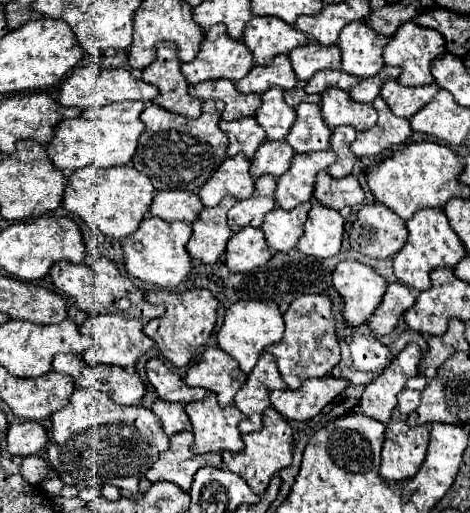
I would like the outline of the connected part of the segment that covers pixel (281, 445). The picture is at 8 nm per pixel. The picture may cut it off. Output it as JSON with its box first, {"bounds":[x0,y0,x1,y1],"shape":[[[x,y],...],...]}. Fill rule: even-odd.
{"bounds":[222,408,292,494],"shape":[[[266,408],[262,414],[262,430],[250,432],[244,436],[244,450],[242,452],[222,452],[224,464],[230,472],[240,474],[246,484],[252,488],[252,492],[262,494],[266,486],[270,484],[270,478],[292,464],[292,428],[282,414],[278,414],[274,408]]]}

